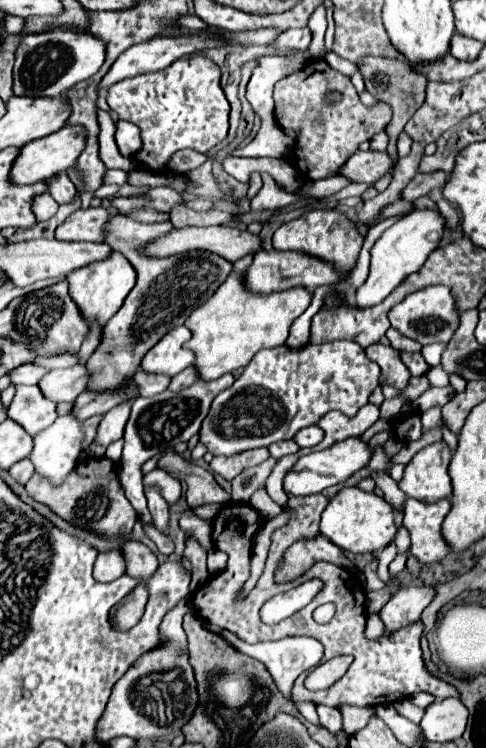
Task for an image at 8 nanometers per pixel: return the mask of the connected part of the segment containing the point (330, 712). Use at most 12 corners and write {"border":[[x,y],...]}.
{"border":[[316,706],[320,722],[330,732],[342,728],[342,714],[330,706]]}

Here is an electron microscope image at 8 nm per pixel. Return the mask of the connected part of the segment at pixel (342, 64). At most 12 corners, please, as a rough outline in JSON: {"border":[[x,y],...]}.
{"border":[[334,52],[325,60],[332,68],[349,77],[359,70],[355,63]]}

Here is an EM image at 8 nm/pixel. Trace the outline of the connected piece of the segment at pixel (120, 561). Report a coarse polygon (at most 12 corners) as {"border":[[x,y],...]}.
{"border":[[120,550],[98,554],[94,578],[112,582],[124,574]]}

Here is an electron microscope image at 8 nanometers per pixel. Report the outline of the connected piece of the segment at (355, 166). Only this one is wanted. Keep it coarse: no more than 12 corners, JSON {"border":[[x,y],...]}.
{"border":[[386,150],[356,152],[340,174],[374,184],[396,162]]}

